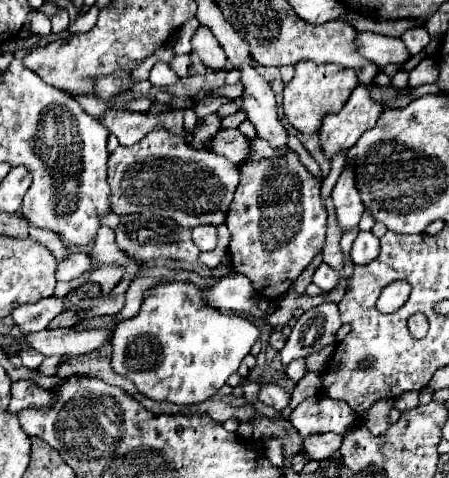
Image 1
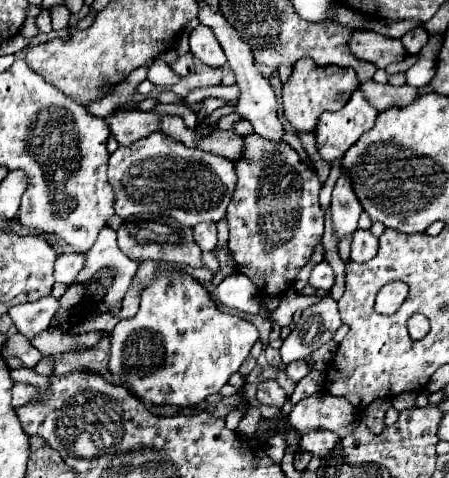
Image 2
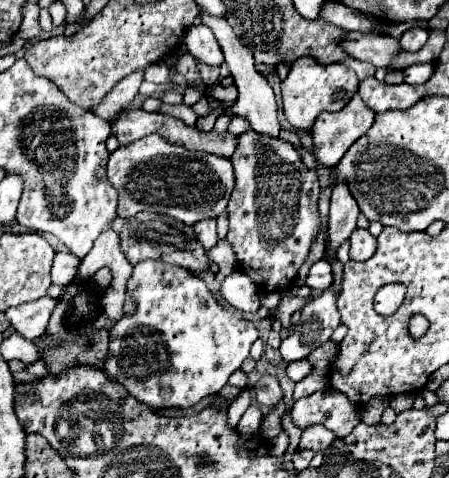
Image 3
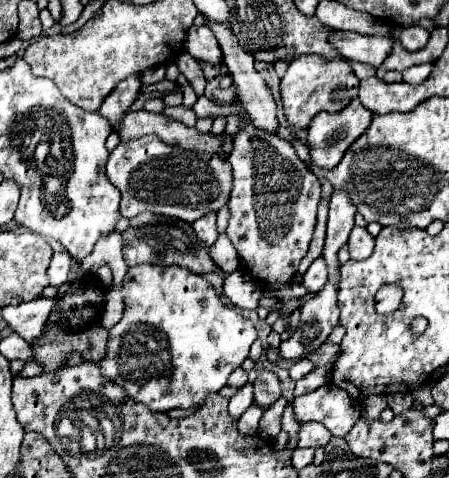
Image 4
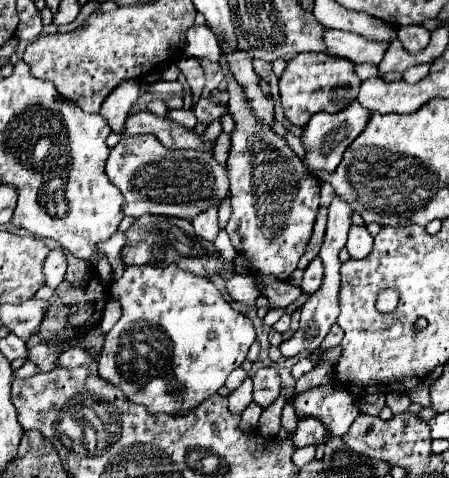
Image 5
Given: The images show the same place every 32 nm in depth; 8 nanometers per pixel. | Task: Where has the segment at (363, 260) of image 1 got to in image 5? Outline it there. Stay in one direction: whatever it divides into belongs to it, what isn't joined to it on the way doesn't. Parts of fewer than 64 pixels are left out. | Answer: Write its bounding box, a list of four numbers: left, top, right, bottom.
[346,226,374,260]

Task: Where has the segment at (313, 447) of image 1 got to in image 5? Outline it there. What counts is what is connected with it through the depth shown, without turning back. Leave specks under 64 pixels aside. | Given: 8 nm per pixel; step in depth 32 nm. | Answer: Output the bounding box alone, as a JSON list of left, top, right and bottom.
[292,418,328,448]

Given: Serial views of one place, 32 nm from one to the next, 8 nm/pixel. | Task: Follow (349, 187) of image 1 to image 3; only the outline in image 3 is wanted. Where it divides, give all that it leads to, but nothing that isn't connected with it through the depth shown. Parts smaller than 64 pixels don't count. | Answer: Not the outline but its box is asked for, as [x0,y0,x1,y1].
[326,184,360,258]

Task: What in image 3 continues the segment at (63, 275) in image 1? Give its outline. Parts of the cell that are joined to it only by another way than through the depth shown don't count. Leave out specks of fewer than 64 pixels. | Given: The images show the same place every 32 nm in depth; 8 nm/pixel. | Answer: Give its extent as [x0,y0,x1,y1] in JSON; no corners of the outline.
[52,252,82,286]

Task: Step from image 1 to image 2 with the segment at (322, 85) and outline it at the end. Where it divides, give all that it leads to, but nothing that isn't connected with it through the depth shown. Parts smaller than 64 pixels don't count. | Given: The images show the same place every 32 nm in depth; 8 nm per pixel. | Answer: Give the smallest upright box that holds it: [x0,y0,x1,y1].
[282,58,360,132]

